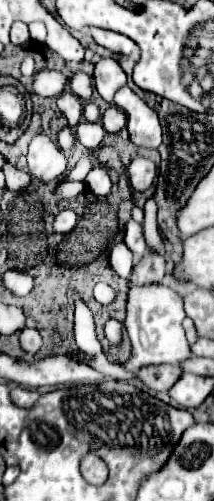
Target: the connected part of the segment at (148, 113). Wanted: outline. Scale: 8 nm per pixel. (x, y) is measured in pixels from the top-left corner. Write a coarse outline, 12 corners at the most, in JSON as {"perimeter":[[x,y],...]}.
{"perimeter":[[128,86],[114,104],[126,112],[130,140],[142,148],[162,144],[158,114]]}

